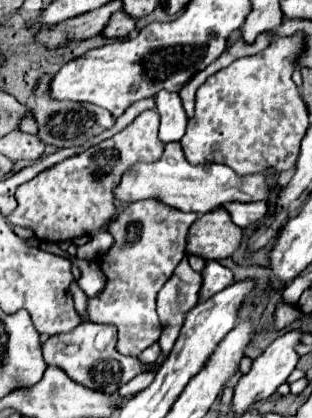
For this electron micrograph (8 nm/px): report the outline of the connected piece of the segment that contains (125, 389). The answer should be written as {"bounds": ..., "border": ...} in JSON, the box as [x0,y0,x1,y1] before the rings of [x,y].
{"bounds":[118,372,154,396],"border":[[[142,372],[138,376],[134,376],[128,384],[124,384],[118,394],[120,396],[130,396],[130,394],[138,394],[142,388],[146,388],[146,384],[150,384],[150,380],[154,380],[154,372]]]}

